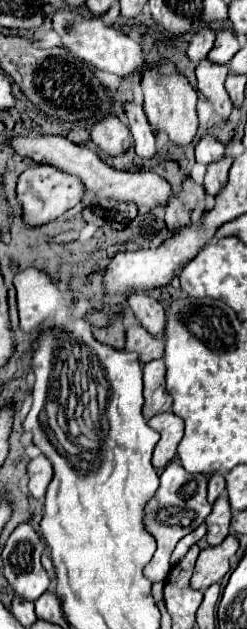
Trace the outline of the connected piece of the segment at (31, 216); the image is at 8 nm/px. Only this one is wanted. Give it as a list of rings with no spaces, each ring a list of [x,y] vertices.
[[[37,164],[37,166],[27,168],[19,176],[19,182],[17,182],[17,198],[23,206],[23,218],[27,226],[41,226],[51,220],[57,220],[61,214],[65,214],[75,204],[79,204],[83,194],[85,194],[85,186],[77,176],[67,174],[49,164]]]

